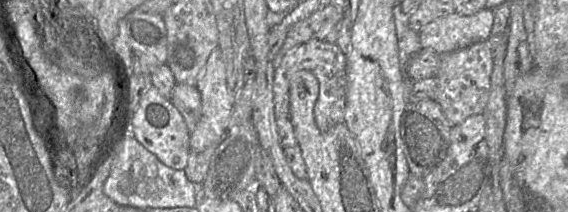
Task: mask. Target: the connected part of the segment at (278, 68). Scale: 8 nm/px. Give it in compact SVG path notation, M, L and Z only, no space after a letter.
M312 39L286 52L278 61L273 59L273 92L275 113L282 146L286 149L296 145L296 136L289 115L289 84L294 73L300 70L311 72L319 82L319 94L314 106L315 123L321 132L326 132L343 122L348 88L347 56L335 44Z

